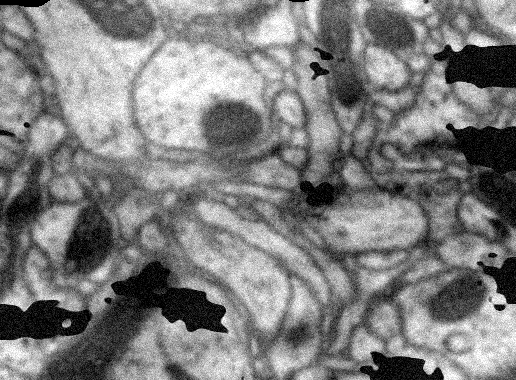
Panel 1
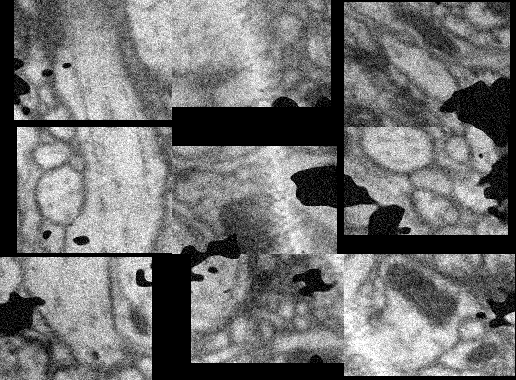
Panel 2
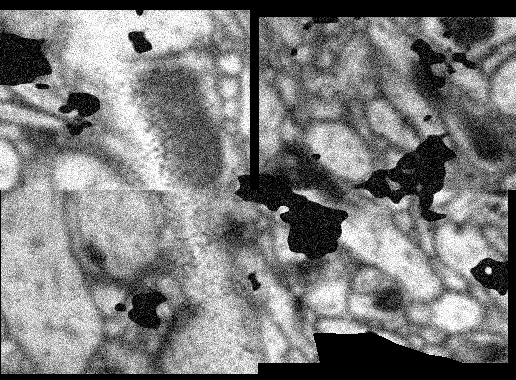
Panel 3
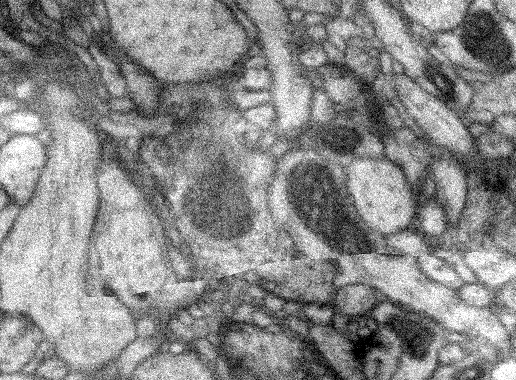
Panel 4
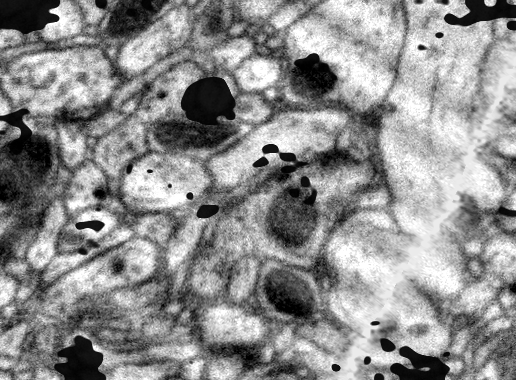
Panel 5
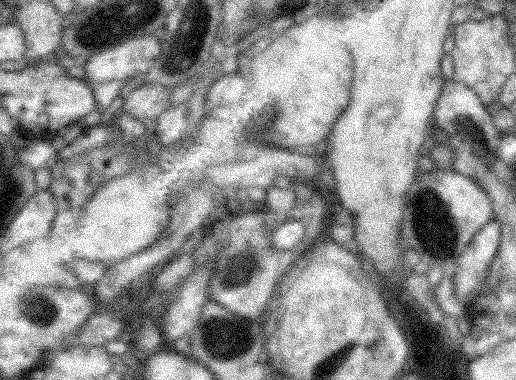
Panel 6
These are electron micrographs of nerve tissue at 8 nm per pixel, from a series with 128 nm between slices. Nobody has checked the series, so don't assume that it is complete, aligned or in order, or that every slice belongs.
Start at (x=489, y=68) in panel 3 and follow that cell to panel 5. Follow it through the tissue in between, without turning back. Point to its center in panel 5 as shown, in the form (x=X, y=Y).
(x=73, y=83)

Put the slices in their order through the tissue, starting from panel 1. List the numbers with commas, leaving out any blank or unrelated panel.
1, 6, 5, 2, 4, 3

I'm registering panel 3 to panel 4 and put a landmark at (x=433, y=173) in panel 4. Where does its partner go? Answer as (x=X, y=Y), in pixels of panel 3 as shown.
(x=385, y=131)

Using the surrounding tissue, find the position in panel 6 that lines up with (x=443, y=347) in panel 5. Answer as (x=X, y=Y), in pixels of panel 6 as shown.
(x=396, y=365)

